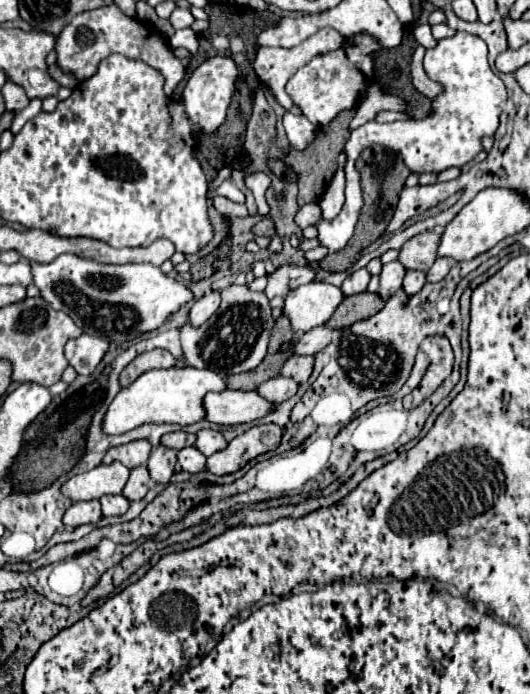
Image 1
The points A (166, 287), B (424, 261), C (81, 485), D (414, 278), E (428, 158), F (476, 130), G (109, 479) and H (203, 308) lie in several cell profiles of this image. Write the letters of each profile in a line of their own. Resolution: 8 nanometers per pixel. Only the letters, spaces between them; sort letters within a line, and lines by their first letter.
A
B
C G
D
E F
H

